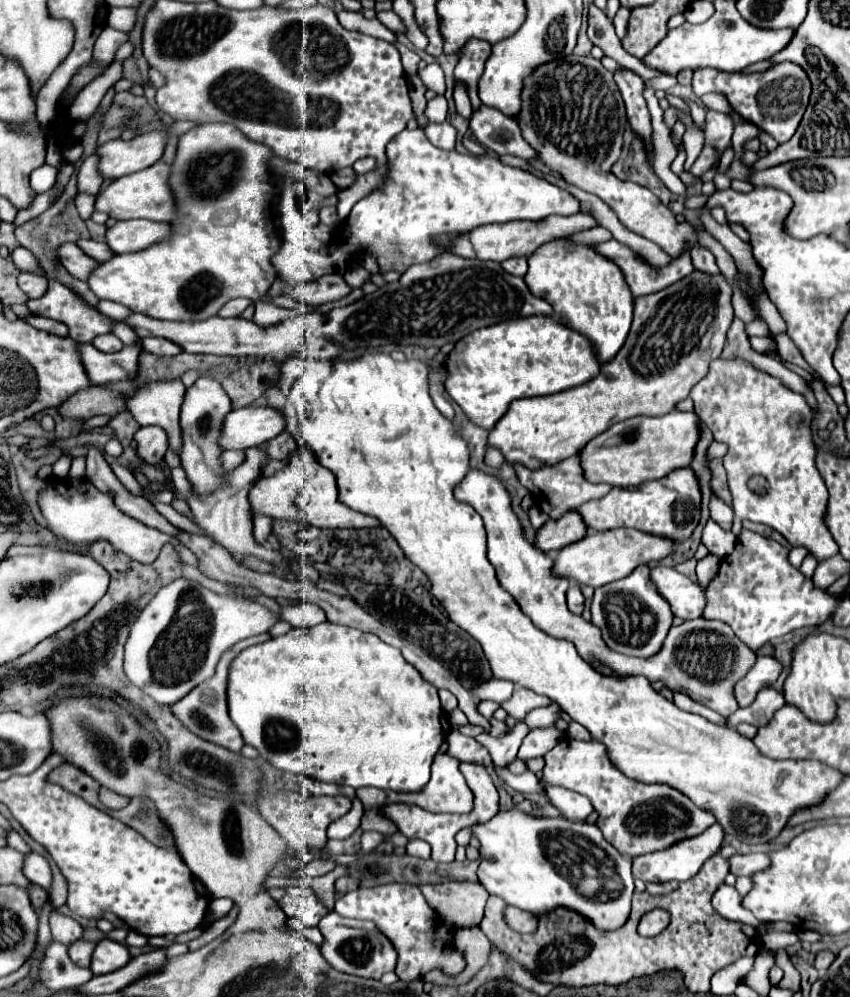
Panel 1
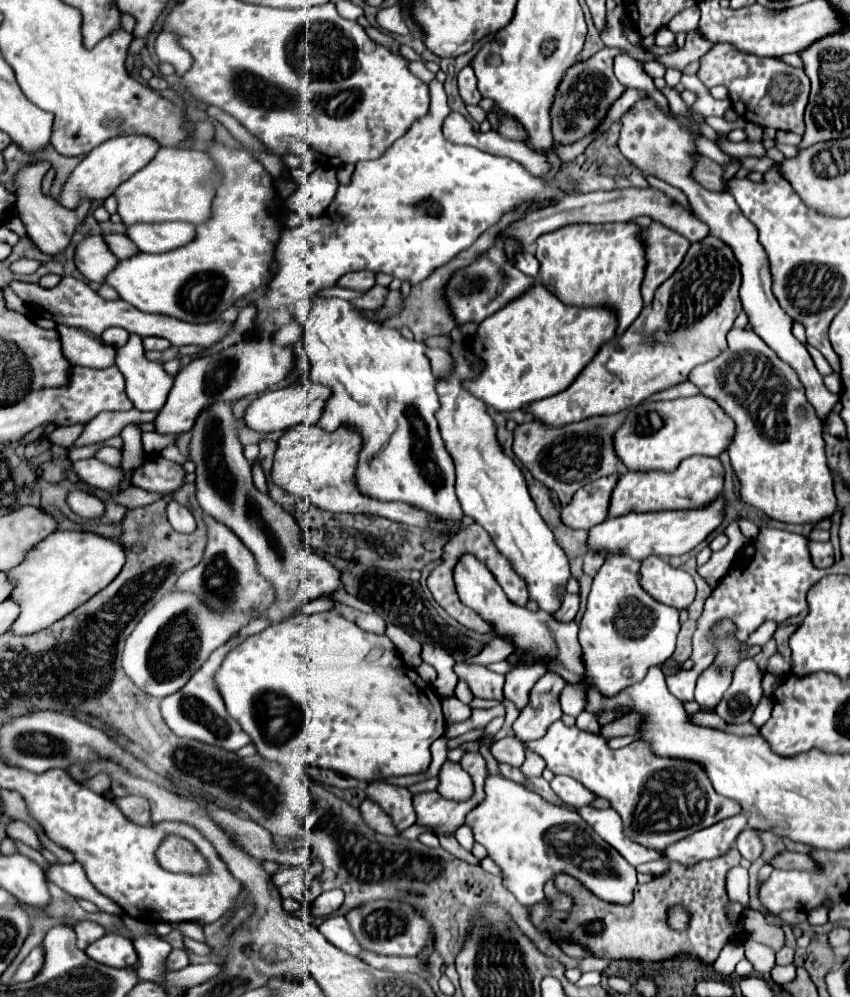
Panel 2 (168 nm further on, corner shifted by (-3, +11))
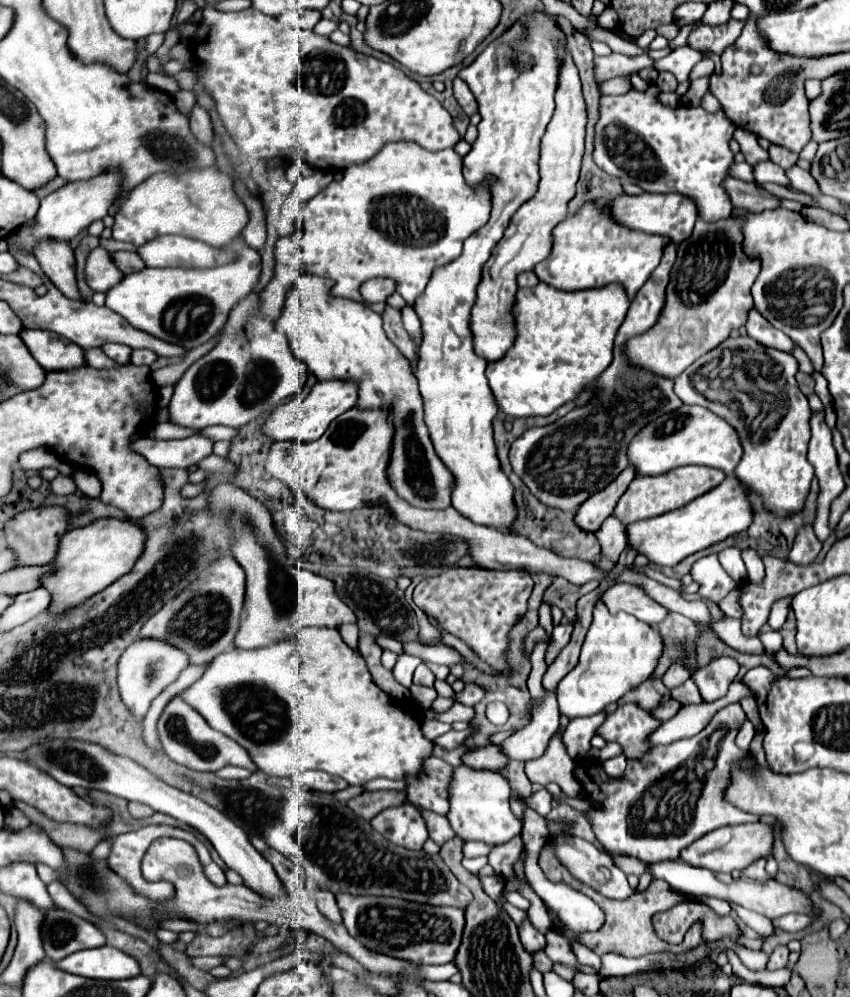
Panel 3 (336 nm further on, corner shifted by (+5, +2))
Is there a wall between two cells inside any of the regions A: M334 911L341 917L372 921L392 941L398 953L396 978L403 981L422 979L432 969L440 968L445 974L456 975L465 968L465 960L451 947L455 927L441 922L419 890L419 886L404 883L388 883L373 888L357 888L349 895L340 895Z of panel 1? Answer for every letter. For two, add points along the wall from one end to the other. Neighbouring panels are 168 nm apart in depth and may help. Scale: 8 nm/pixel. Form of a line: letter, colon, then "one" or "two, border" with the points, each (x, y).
A: one

